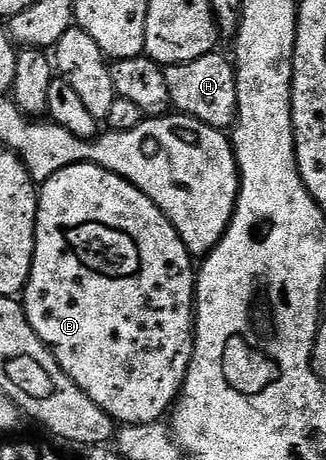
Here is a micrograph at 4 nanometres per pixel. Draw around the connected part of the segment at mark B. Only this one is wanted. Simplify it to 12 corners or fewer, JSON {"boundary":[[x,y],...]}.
{"boundary":[[91,162],[38,190],[28,324],[115,423],[161,422],[196,266]]}

